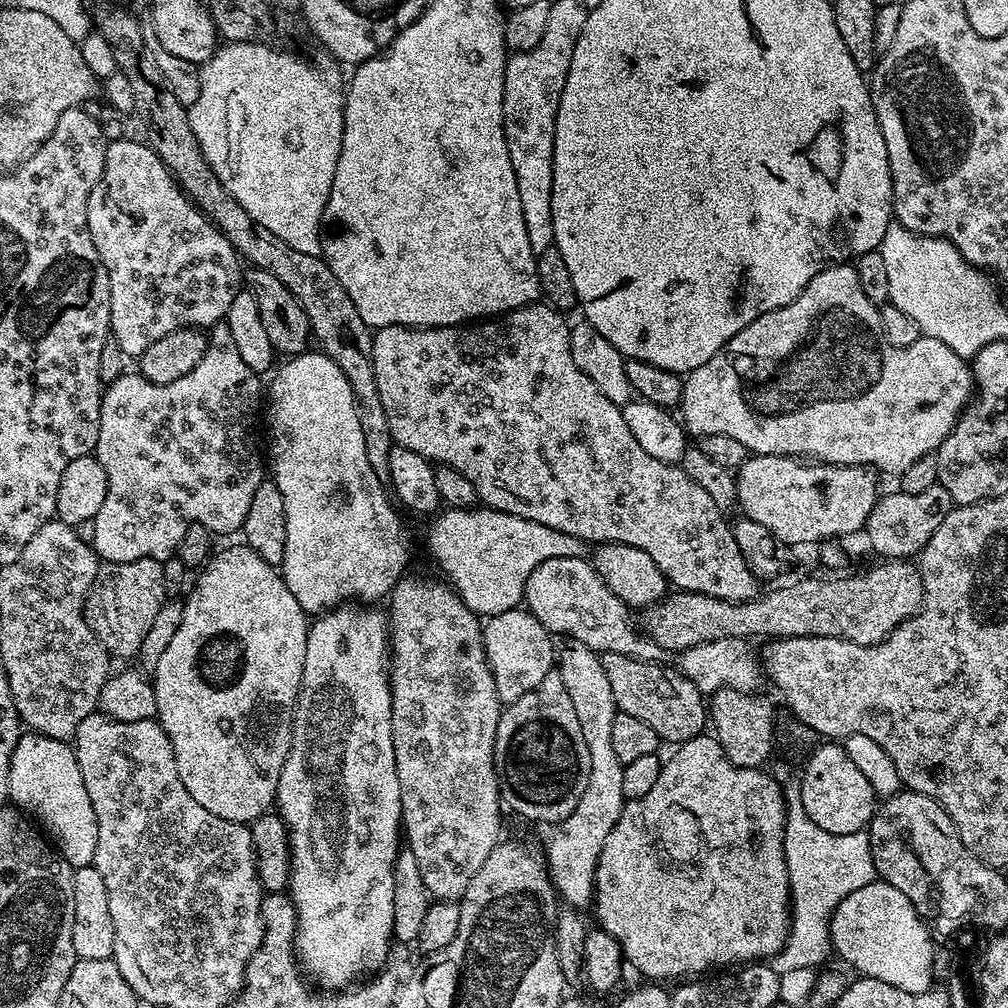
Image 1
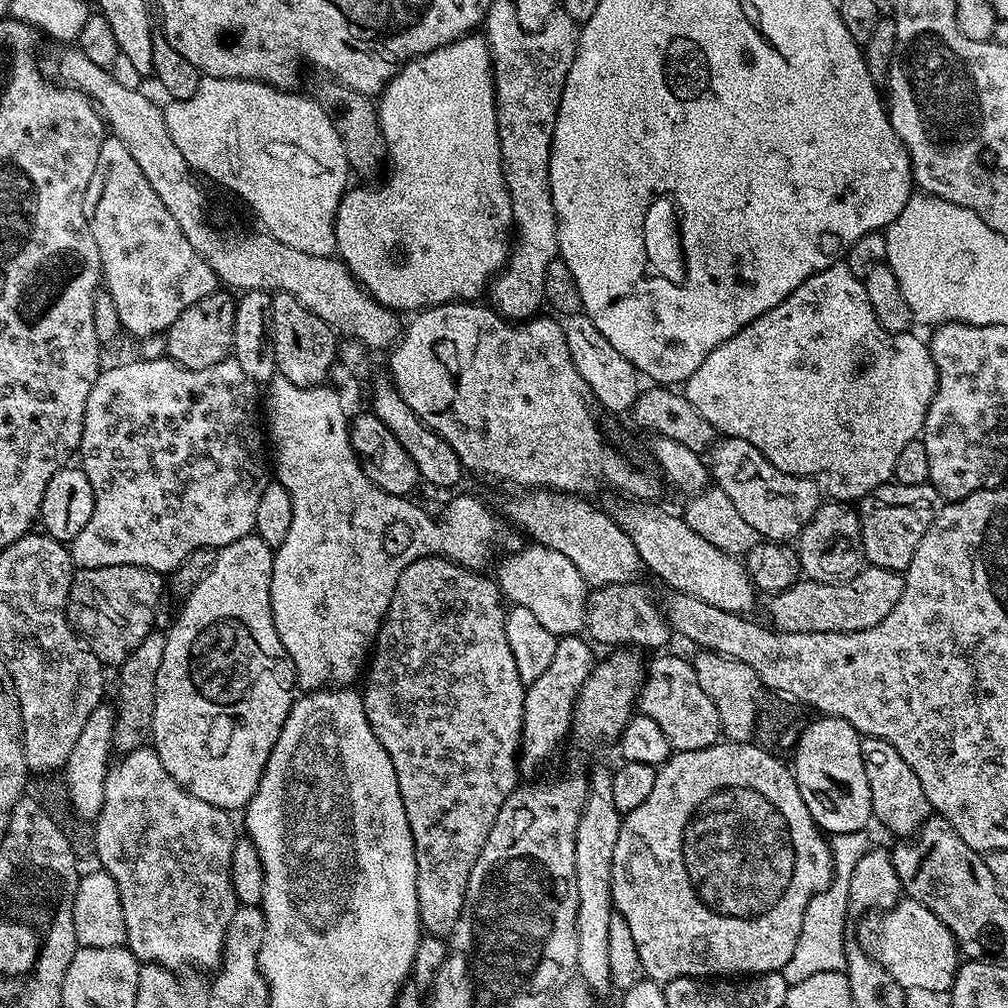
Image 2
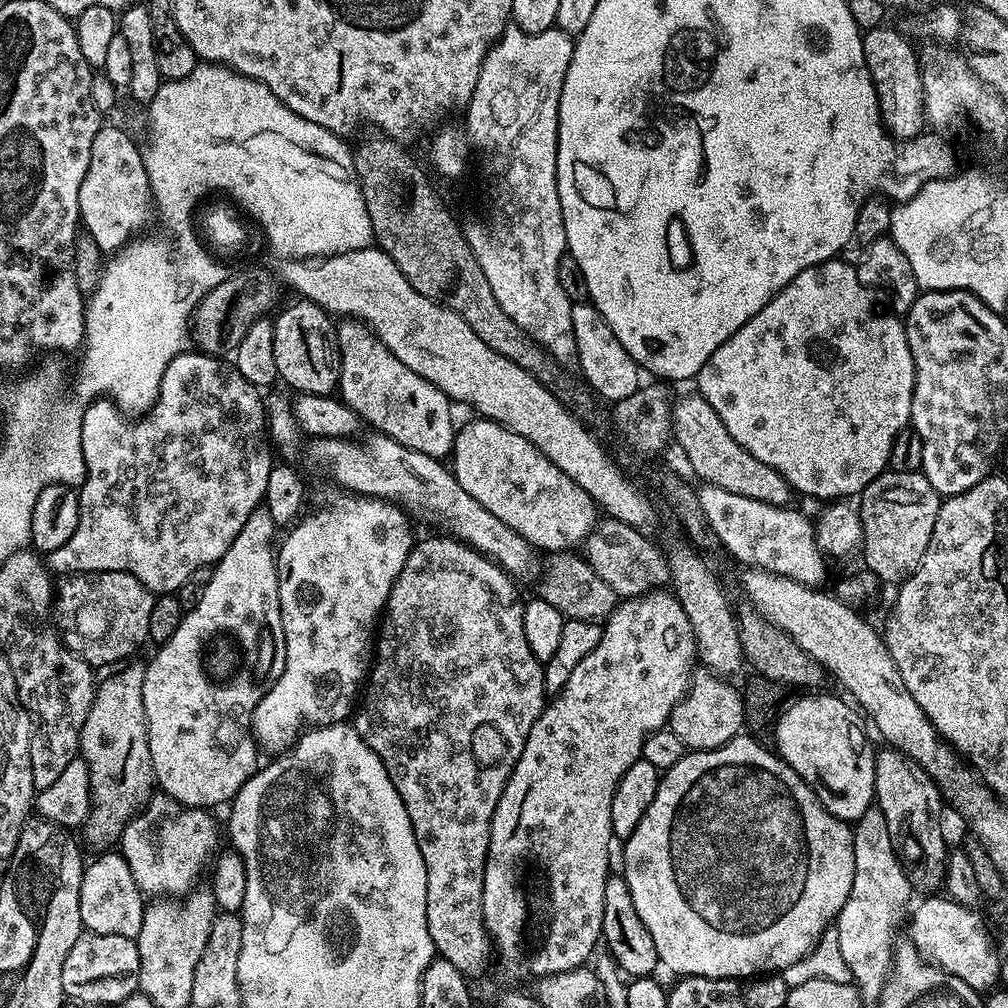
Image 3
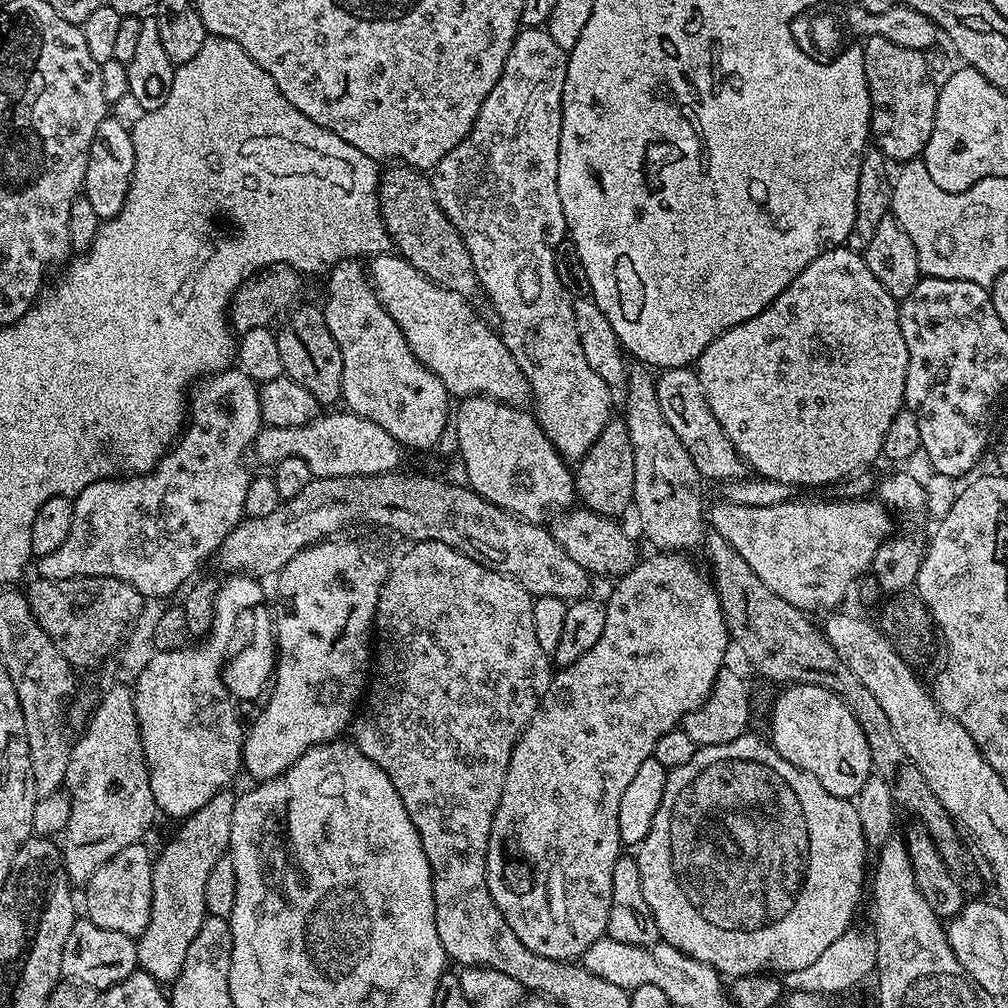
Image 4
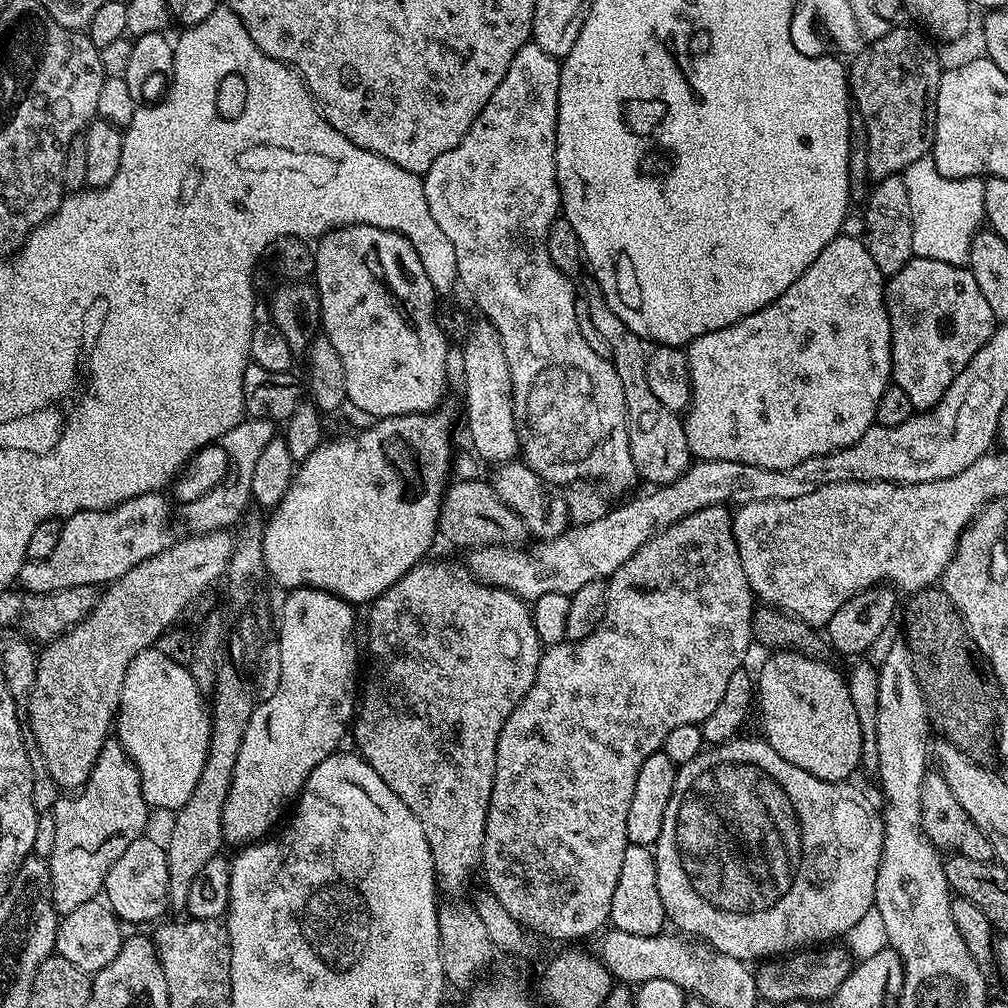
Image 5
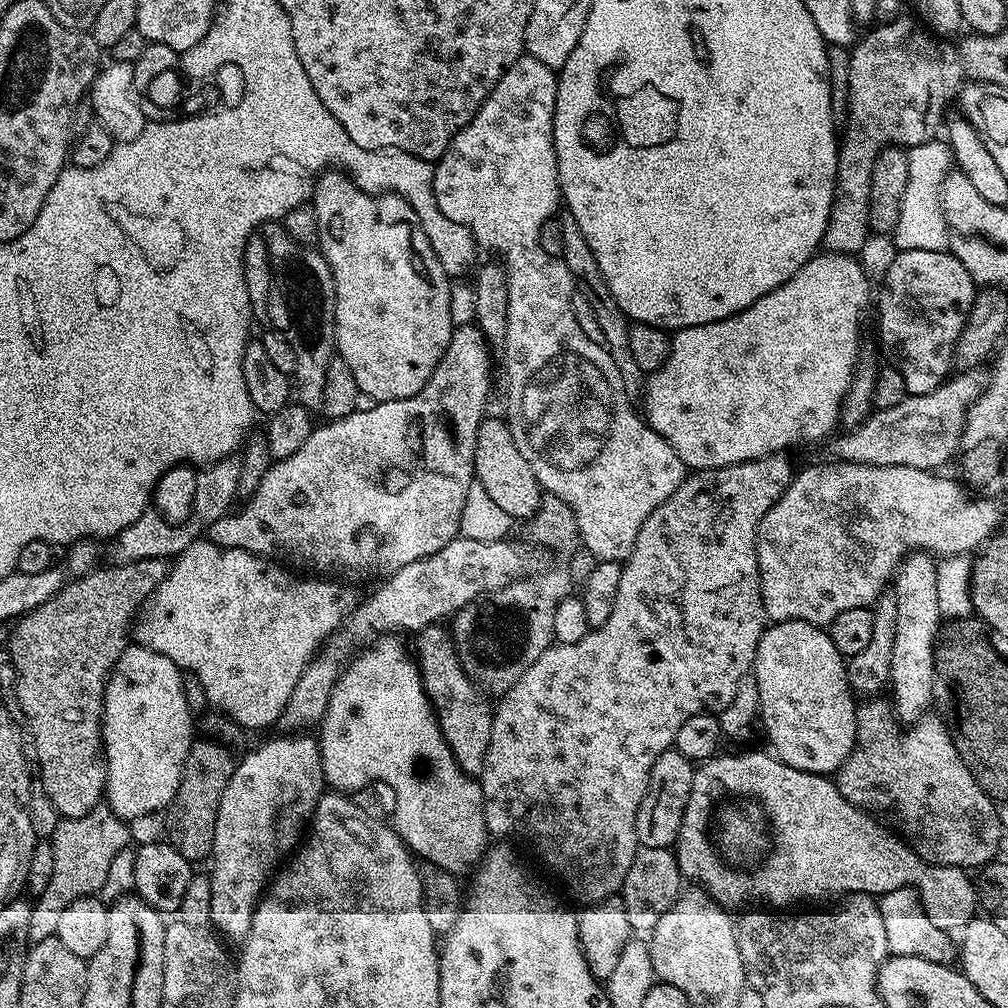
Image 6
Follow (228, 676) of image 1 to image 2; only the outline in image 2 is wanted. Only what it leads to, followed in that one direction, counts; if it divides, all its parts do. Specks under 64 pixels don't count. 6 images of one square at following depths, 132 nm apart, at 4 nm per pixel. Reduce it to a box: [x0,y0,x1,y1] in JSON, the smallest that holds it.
[150,534,298,814]

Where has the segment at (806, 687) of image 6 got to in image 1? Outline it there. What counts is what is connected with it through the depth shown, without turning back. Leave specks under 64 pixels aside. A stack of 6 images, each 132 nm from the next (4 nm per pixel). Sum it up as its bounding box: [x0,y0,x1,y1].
[799,742,878,834]

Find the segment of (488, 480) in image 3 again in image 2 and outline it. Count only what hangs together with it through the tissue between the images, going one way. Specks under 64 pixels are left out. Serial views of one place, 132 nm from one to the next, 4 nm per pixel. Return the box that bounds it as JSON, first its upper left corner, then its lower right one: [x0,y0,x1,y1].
[503,490,642,589]

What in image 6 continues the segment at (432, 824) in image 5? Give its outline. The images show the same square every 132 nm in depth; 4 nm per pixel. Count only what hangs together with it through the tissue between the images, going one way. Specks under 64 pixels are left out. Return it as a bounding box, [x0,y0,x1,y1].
[414,626,494,774]

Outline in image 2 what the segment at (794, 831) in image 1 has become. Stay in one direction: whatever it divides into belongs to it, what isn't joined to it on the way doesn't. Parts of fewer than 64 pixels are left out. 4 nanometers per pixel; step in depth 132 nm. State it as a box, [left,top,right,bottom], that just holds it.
[782,831,870,985]

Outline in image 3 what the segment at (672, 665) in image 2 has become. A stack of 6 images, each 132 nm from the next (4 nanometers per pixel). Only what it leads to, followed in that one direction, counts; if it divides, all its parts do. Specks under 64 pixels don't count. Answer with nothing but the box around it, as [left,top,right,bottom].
[667,666,744,752]

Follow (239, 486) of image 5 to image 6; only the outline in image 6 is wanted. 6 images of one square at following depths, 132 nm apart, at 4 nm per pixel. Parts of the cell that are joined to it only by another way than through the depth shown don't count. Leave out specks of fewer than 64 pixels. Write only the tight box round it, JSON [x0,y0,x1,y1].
[114,455,240,562]

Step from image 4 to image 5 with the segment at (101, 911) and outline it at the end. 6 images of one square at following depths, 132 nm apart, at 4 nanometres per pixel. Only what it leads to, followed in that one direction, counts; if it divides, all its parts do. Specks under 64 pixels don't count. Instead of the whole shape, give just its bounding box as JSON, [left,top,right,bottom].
[103,836,170,925]

